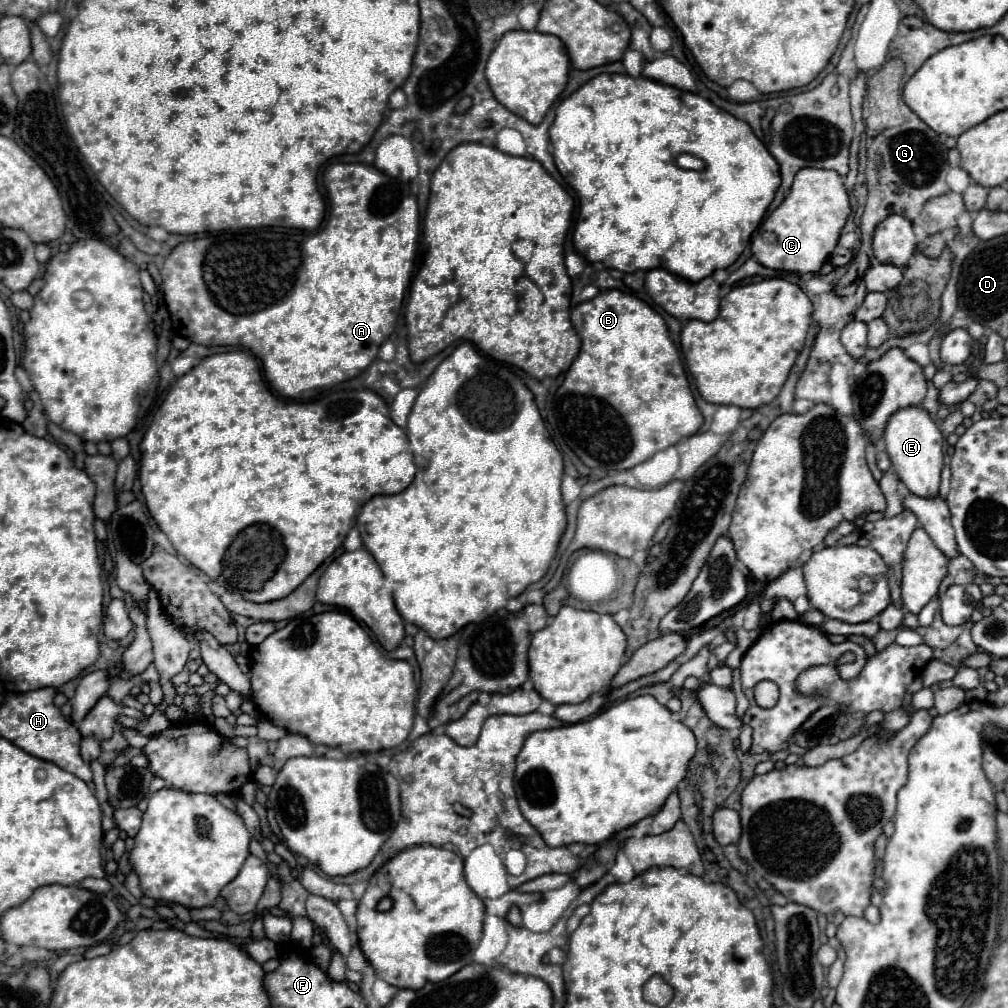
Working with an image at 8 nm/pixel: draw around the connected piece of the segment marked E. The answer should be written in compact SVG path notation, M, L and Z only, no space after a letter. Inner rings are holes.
M911 405L895 411L887 421L883 445L899 479L911 493L919 497L935 497L939 493L939 479L943 469L943 435L927 409L921 405Z

